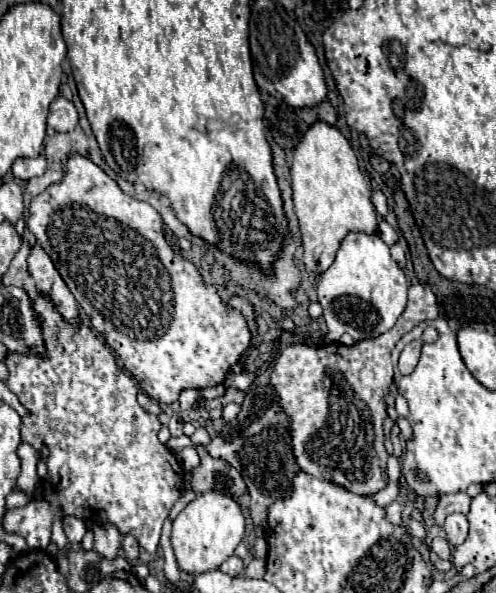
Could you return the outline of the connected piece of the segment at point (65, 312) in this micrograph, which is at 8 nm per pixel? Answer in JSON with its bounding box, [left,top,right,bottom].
[29,245,79,325]

